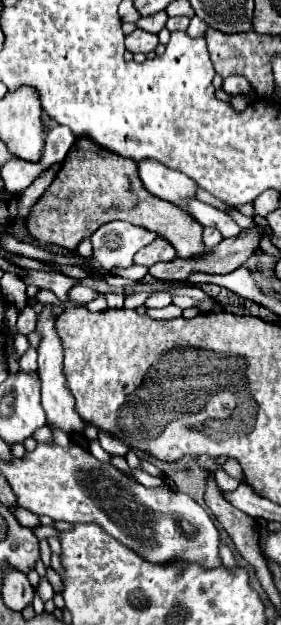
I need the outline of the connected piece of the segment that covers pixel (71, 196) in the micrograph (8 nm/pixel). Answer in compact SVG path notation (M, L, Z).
M78 138L64 158L64 164L56 174L54 182L34 204L26 220L28 232L38 240L38 244L58 244L68 250L76 250L82 238L92 236L96 228L112 220L126 220L158 234L152 244L144 246L136 254L134 264L150 268L156 262L168 262L176 258L176 252L180 258L194 258L206 254L208 250L202 240L202 224L190 218L190 214L186 214L184 210L176 208L172 202L164 202L162 198L148 194L138 178L134 160L112 154L102 146L88 142L88 138Z

